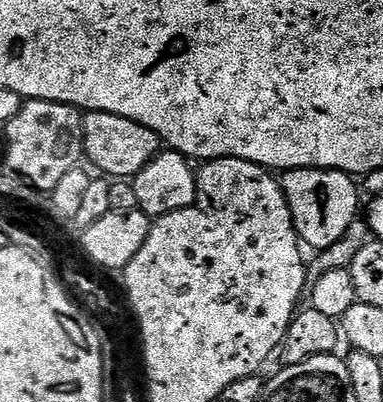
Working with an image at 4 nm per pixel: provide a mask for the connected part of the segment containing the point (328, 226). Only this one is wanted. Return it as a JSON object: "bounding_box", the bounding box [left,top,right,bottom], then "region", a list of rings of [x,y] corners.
{"bounding_box":[283,170,361,252],"region":[[[289,170],[283,175],[284,195],[290,204],[296,235],[309,251],[319,252],[339,242],[361,213],[361,191],[358,186],[356,191],[352,182],[353,175],[340,170]]]}

